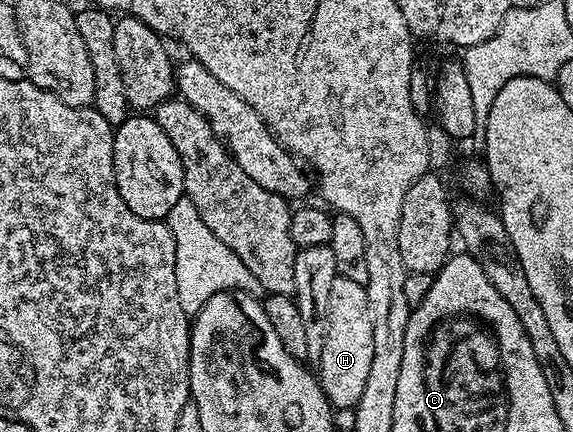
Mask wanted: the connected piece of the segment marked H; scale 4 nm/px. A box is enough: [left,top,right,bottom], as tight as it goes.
[318,275,374,410]

